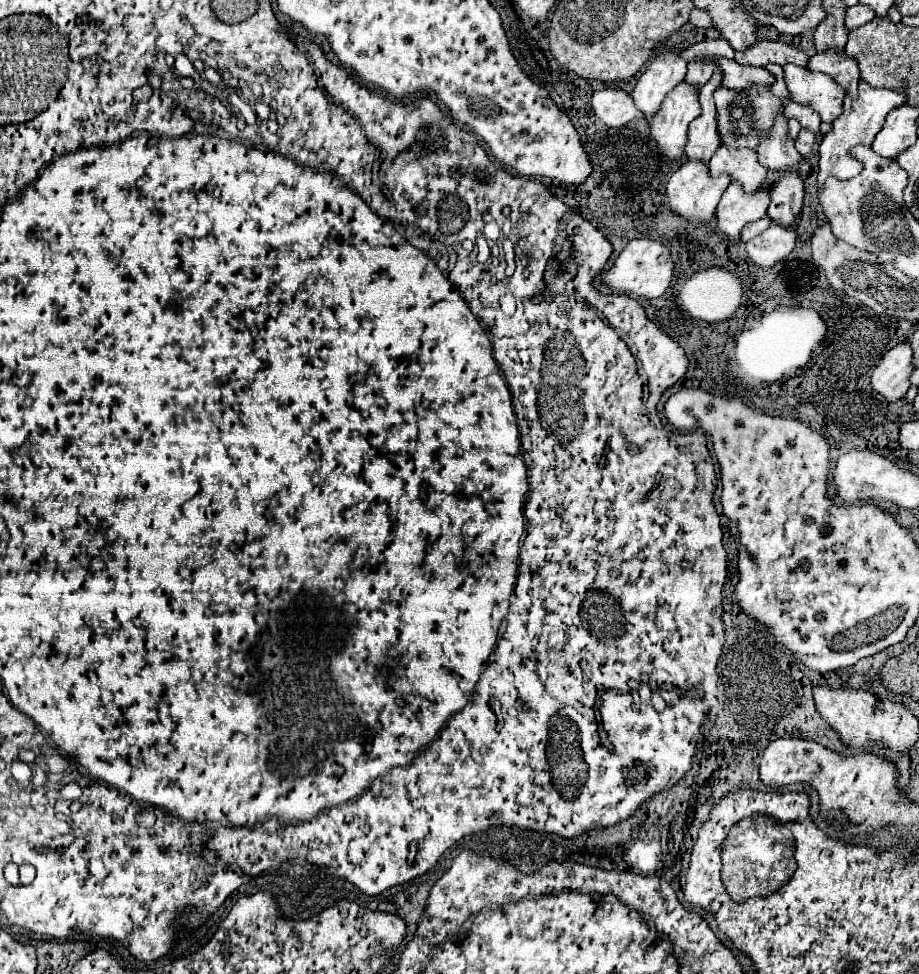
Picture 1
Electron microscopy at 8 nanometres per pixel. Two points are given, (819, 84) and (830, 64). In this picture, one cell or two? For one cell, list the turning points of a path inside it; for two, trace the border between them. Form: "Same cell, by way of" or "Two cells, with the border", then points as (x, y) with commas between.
Two cells, with the border (807, 68), (810, 71), (829, 75), (839, 86), (843, 87), (847, 94)

